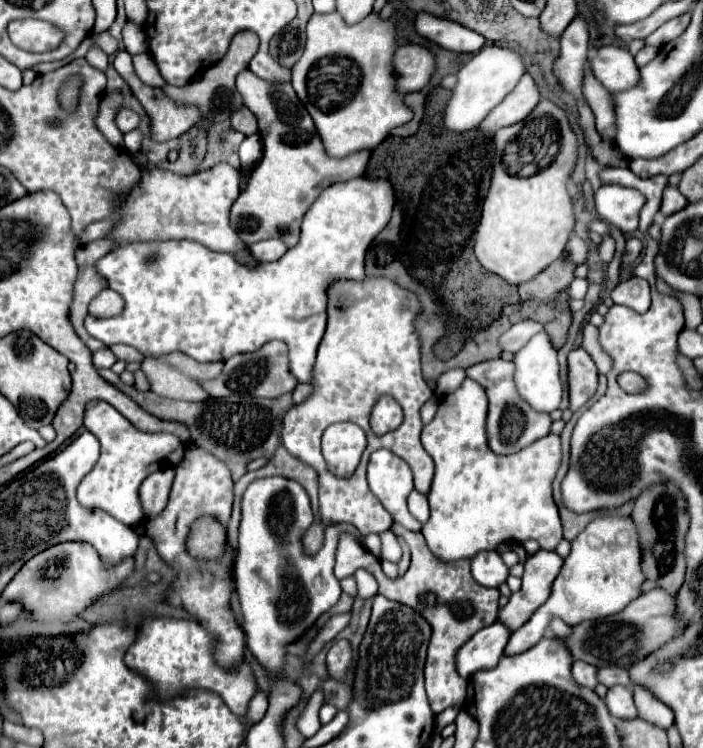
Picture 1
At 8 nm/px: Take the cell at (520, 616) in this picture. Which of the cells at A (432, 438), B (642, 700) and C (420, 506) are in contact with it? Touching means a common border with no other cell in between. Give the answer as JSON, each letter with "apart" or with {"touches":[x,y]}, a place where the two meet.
{"A":{"touches":[547,549]},"B":"apart","C":"apart"}

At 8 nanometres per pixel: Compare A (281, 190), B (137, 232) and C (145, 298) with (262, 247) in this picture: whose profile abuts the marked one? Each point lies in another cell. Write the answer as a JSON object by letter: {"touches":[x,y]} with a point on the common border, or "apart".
{"A":{"touches":[272,238]},"B":{"touches":[252,255]},"C":{"touches":[275,260]}}

